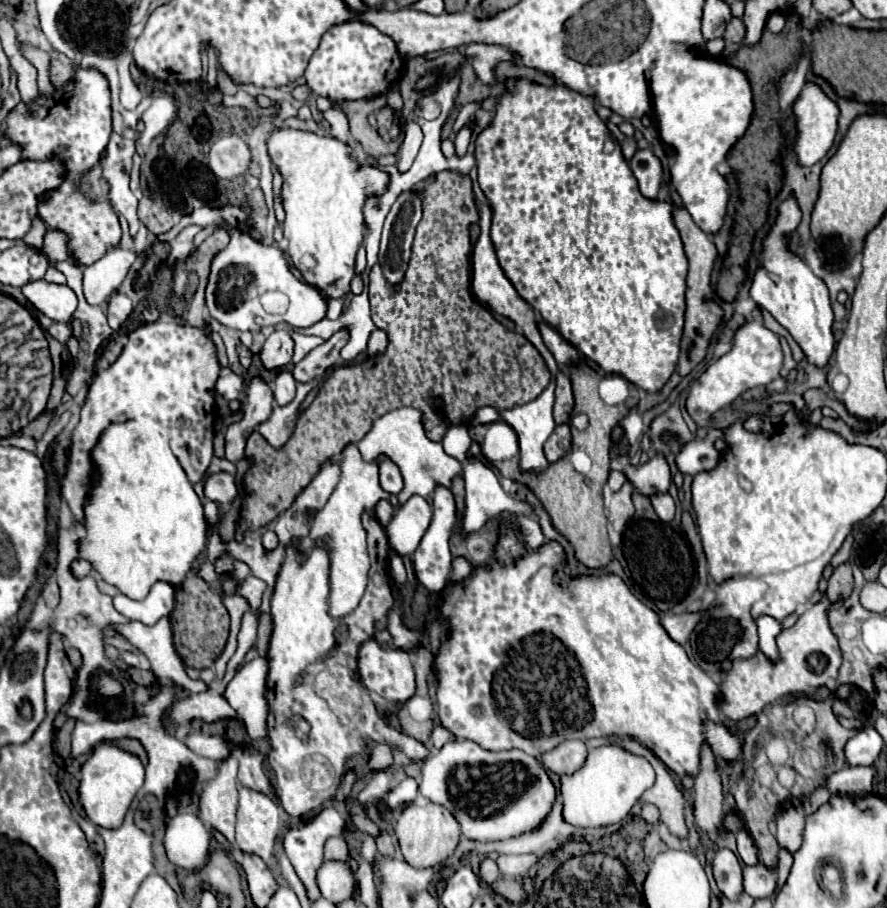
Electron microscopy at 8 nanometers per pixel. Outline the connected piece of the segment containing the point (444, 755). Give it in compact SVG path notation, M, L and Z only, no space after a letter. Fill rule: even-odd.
M470 740L446 742L422 766L420 792L448 808L462 828L462 836L478 842L496 842L538 830L552 812L556 786L546 768L522 750L490 752Z

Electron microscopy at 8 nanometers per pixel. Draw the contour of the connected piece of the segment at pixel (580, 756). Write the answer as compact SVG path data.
M566 740L554 750L546 752L542 756L542 762L556 776L564 776L580 770L580 766L584 766L586 756L588 756L588 748L582 740Z

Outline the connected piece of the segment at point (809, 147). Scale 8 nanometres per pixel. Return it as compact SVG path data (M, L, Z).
M806 82L802 90L798 92L794 104L792 104L792 114L796 122L796 140L794 140L794 152L798 158L800 166L812 166L818 160L822 160L830 146L834 144L836 130L838 130L838 116L840 108L834 100L830 100L824 90L816 82Z

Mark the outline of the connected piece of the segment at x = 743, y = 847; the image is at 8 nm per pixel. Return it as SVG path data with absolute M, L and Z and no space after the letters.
M740 830L736 834L736 842L738 842L738 854L742 858L744 864L756 864L758 862L758 850L754 840L750 838L750 834L746 830Z

